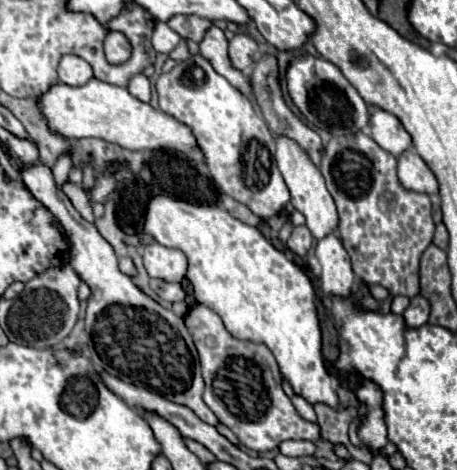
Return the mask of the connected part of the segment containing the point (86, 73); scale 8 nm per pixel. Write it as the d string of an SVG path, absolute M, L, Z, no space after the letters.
M74 54L62 56L58 64L58 80L68 86L82 86L88 80L92 80L92 68L80 56L74 56Z

